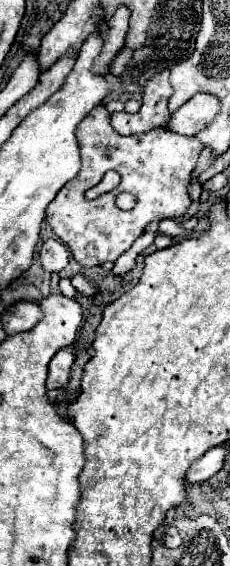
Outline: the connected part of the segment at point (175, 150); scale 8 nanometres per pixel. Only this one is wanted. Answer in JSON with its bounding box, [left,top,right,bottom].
[46,105,202,267]

